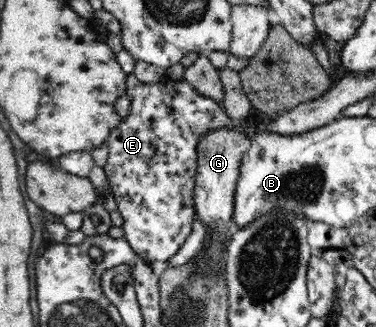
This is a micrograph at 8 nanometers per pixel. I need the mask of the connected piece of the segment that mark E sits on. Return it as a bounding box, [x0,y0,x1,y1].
[104,74,239,263]

